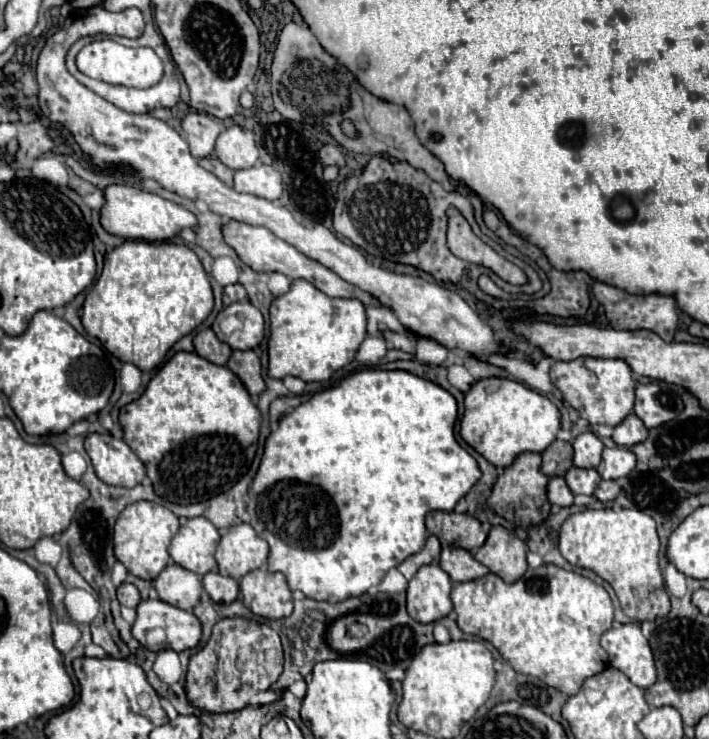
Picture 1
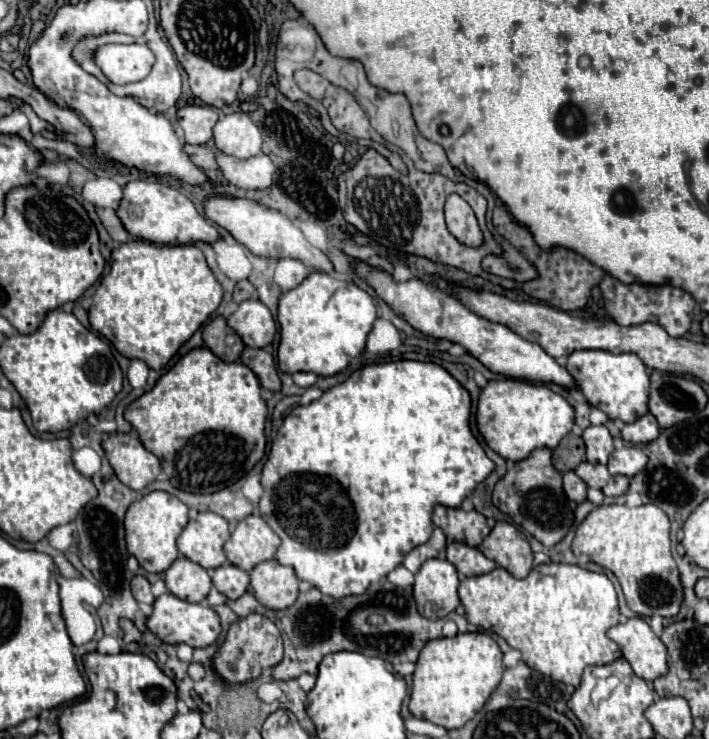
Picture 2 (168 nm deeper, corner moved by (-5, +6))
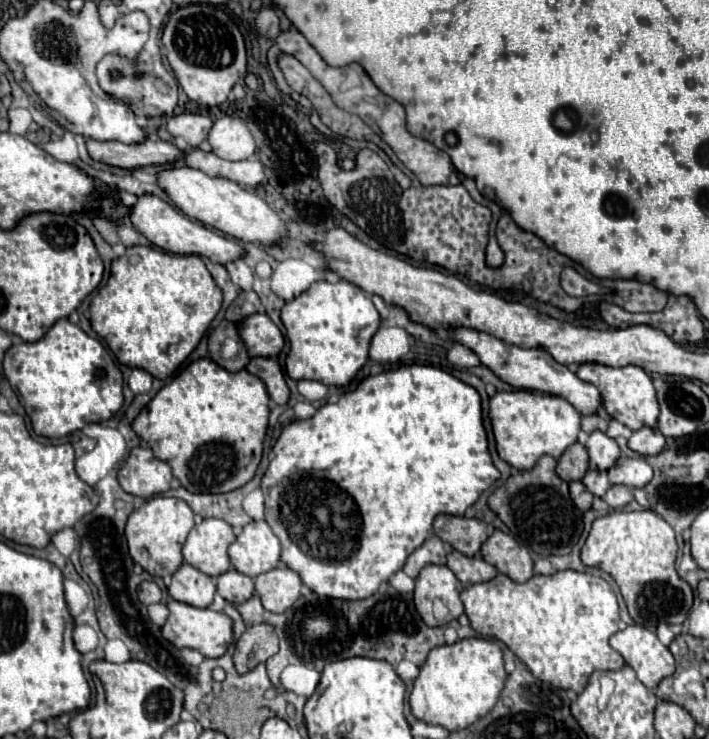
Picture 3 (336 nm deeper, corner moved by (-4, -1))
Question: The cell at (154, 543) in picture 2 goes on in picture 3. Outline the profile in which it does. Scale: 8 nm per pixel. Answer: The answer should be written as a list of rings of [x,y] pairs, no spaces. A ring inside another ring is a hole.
[[[161,495],[147,499],[137,511],[129,515],[125,527],[125,537],[133,561],[139,563],[143,569],[147,569],[151,575],[161,575],[161,577],[173,575],[183,563],[181,547],[193,525],[195,525],[193,511],[183,499],[169,499]]]

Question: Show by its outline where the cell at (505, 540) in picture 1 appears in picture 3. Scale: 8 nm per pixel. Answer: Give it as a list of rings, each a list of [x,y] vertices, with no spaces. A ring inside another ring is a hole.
[[[499,529],[483,543],[481,555],[487,563],[517,583],[525,583],[533,577],[533,559],[527,547],[519,545],[511,535]]]

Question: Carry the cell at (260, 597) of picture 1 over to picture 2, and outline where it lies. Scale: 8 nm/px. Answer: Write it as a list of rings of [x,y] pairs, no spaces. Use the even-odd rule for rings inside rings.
[[[266,560],[250,572],[250,590],[270,610],[284,610],[298,598],[298,578],[290,566]]]

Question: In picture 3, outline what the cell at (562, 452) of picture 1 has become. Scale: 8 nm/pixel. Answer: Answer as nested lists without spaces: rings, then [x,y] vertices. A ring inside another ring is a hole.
[[[573,443],[561,455],[561,459],[557,463],[557,475],[567,483],[581,481],[583,475],[587,473],[587,463],[589,463],[589,455],[587,455],[585,447],[581,443]]]

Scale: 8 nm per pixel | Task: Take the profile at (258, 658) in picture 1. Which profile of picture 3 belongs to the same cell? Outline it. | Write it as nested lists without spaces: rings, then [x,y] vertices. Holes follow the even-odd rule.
[[[267,623],[251,625],[237,641],[235,647],[235,667],[239,673],[253,669],[257,663],[267,661],[279,649],[279,639],[275,629]]]

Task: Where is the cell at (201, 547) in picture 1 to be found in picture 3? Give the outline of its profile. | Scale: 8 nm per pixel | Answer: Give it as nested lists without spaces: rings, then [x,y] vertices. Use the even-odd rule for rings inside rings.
[[[203,519],[203,523],[195,525],[187,535],[183,557],[195,569],[217,577],[231,567],[227,549],[233,541],[235,535],[229,523],[223,519]]]

